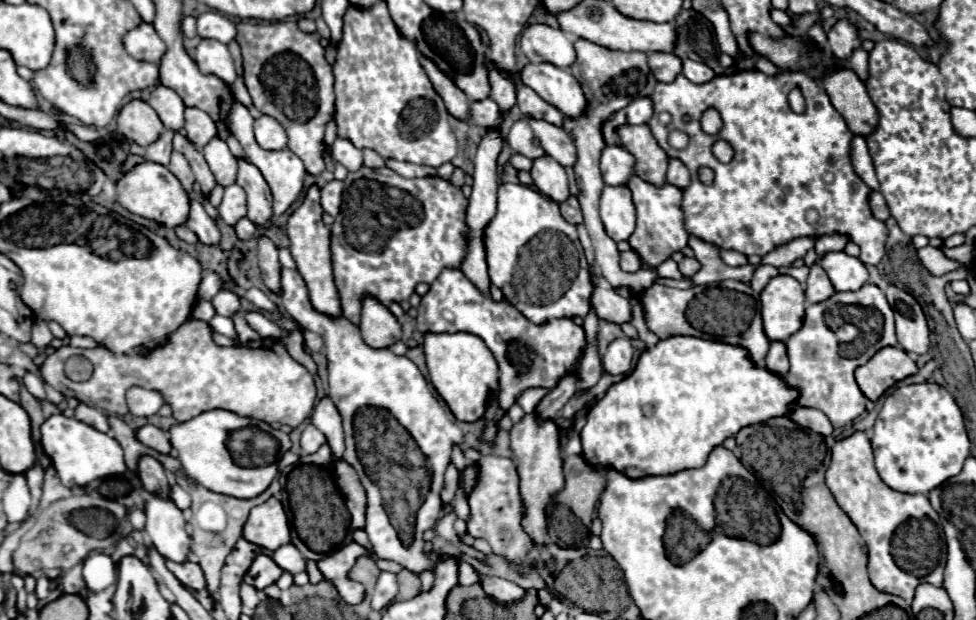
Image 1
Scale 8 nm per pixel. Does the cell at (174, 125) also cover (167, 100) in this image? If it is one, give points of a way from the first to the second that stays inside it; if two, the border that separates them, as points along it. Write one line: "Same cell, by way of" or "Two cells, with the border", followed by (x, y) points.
Same cell, by way of (177, 113)

